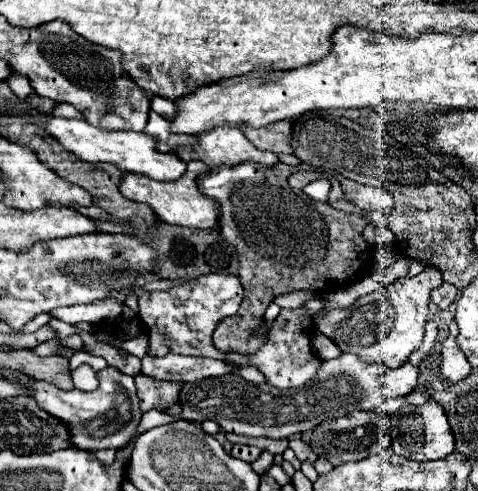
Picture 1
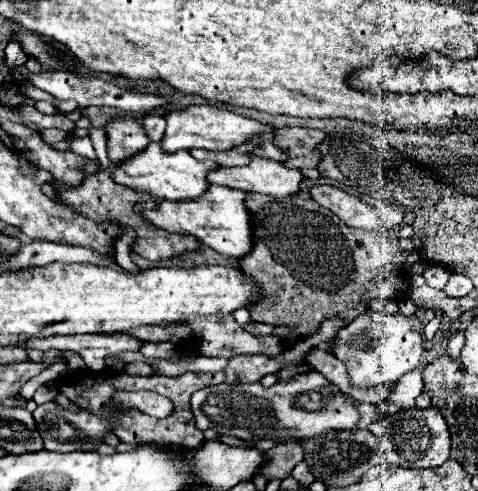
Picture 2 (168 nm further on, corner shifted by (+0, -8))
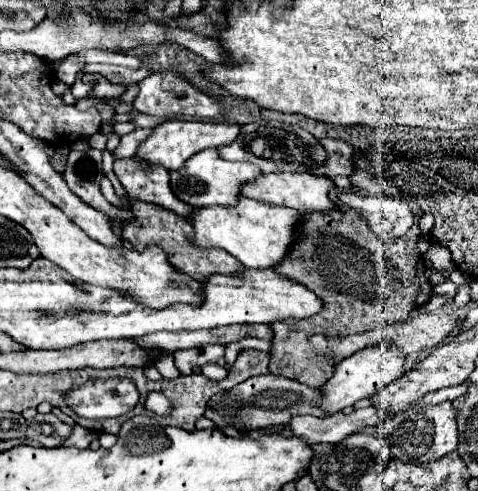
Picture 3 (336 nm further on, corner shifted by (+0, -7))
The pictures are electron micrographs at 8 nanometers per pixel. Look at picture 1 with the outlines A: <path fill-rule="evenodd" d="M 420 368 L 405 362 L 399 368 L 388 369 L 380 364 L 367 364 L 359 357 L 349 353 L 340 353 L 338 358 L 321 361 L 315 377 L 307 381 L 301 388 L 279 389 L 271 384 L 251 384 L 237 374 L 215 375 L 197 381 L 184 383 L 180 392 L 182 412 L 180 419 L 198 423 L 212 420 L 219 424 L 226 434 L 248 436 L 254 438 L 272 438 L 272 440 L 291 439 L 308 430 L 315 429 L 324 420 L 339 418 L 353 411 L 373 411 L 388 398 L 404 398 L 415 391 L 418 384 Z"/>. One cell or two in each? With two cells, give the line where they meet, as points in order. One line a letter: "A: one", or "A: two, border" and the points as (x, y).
A: one

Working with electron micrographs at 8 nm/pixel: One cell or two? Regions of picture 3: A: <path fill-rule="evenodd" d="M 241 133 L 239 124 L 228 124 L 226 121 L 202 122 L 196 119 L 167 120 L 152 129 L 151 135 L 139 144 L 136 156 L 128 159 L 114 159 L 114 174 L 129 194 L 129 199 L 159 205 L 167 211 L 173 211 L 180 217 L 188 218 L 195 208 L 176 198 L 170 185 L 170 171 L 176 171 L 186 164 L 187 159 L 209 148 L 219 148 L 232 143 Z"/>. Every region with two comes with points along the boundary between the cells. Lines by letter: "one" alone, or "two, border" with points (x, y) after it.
A: two, border (136, 156), (150, 164), (163, 166), (169, 171)

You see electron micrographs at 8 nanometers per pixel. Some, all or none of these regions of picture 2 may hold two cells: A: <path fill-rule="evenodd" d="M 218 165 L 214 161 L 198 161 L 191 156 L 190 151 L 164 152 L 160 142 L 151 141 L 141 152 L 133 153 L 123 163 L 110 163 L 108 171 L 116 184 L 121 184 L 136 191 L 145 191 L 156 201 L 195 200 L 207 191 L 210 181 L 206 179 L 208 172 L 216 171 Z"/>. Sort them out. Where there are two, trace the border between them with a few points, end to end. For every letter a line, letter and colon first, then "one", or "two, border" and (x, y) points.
A: one

